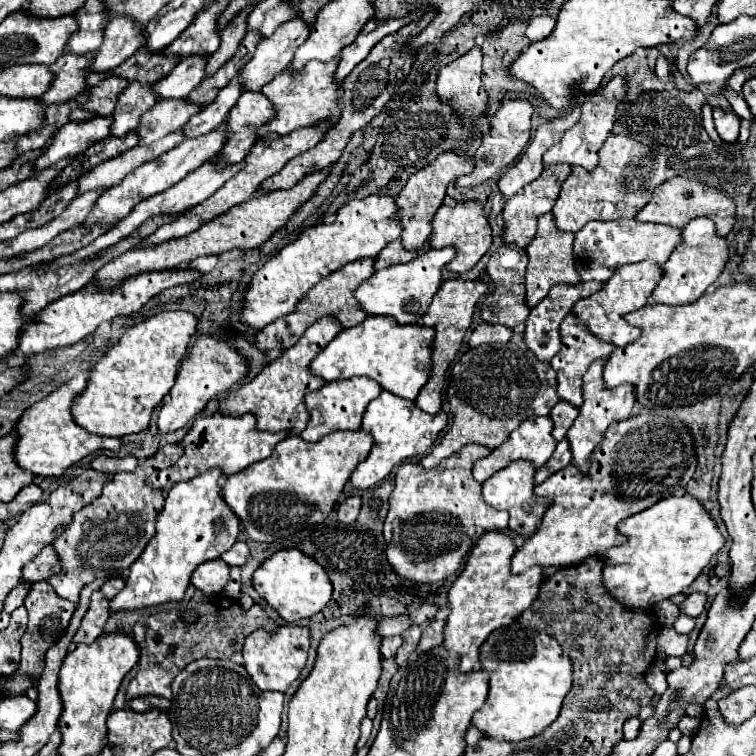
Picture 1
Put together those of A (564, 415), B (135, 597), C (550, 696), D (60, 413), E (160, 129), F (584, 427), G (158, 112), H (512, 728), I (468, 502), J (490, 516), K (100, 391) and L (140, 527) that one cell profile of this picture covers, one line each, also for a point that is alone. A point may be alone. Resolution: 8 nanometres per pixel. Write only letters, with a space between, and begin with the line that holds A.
A
B
C H
D
E G
F
I J
K
L

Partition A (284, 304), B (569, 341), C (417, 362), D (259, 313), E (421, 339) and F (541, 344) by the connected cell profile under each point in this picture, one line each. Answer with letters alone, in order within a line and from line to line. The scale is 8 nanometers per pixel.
A D
B
C E
F

